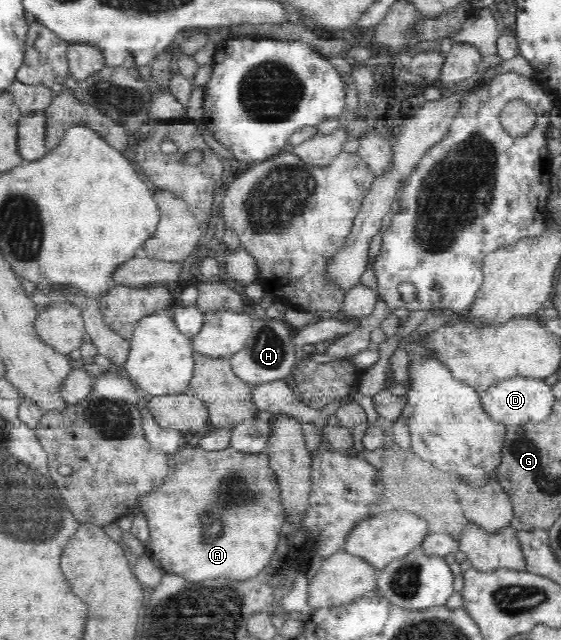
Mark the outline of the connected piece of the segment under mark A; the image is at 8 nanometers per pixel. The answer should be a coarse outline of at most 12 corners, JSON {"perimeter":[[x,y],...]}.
{"perimeter":[[186,445],[132,511],[191,581],[253,578],[286,521],[264,451]]}

